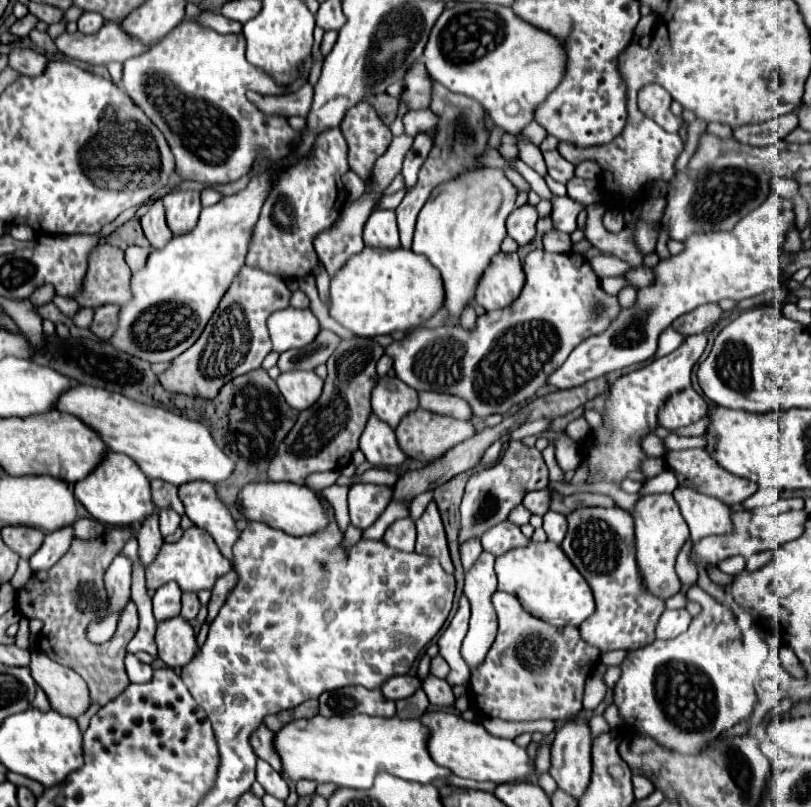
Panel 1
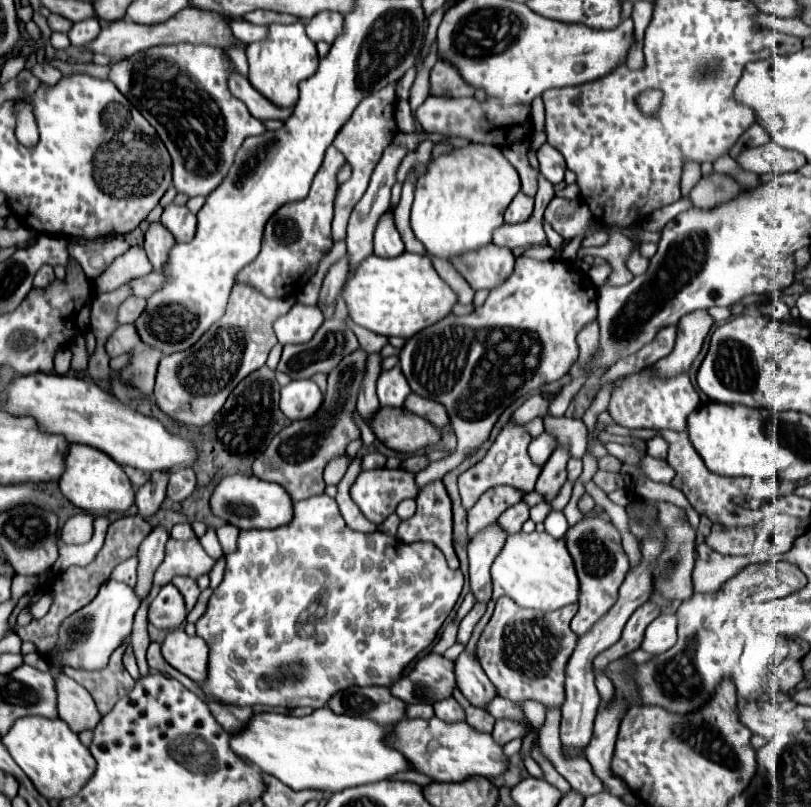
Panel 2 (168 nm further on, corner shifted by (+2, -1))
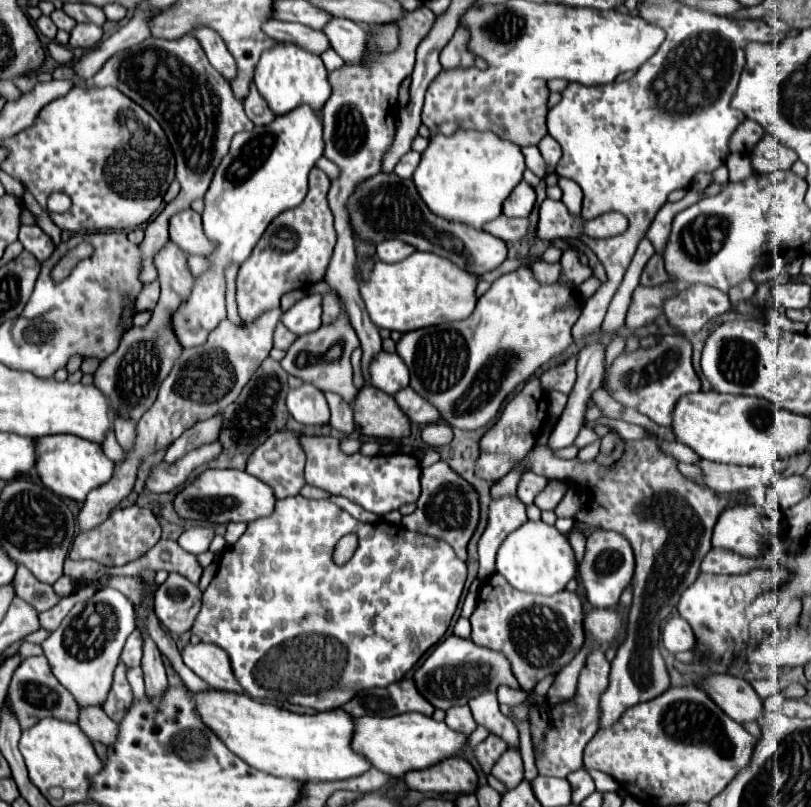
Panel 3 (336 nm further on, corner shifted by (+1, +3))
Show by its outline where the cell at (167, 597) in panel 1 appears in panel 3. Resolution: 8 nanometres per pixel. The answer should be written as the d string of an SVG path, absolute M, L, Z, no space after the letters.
M170 574L156 590L156 614L170 634L184 634L192 628L202 606L202 590L180 574Z

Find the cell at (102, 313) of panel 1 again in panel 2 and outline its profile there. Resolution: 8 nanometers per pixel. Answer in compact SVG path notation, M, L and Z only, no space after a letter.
M129 296L121 306L119 306L119 312L117 312L117 324L133 324L135 318L143 312L143 298L135 298L135 296Z

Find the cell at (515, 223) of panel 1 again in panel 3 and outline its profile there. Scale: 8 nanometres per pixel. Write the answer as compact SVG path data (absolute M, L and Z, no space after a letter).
M520 182L512 194L508 196L508 200L502 204L502 214L504 216L518 216L518 218L526 218L532 212L532 206L536 202L536 194L534 188L526 182Z

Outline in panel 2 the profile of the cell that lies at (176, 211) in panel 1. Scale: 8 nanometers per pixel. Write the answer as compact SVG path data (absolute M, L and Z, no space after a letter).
M169 204L161 214L161 224L175 236L177 242L189 242L195 236L197 218L187 210L187 206Z

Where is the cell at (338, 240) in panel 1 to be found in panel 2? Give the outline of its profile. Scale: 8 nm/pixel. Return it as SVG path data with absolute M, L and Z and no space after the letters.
M343 256L335 264L331 264L331 268L327 270L319 298L323 302L335 302L335 298L337 298L343 282L347 280L347 274L349 274L349 258Z

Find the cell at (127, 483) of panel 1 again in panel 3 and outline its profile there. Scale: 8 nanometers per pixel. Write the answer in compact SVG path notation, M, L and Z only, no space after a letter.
M54 434L36 438L36 472L44 486L48 486L58 496L84 502L92 488L106 484L112 476L114 462L108 460L102 452L102 446L74 434Z

